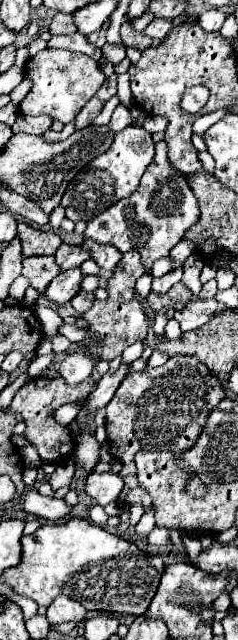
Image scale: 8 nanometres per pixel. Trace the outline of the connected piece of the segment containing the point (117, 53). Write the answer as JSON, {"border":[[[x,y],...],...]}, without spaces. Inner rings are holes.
{"border":[[[106,43],[101,50],[102,57],[99,63],[111,62],[116,65],[126,57],[126,49],[122,46],[114,46],[114,44]]]}

